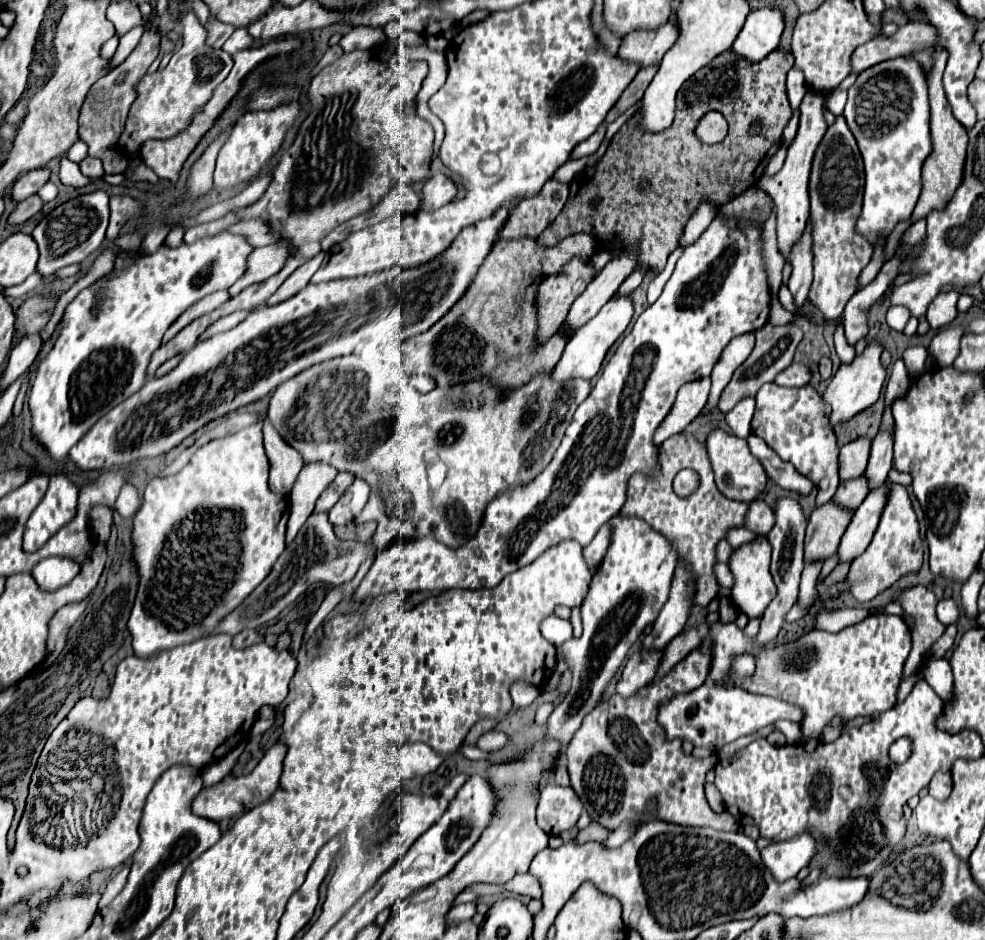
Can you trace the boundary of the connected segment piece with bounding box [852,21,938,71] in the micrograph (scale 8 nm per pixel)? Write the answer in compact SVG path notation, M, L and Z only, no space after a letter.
M908 21L894 35L884 37L882 33L858 47L852 55L852 69L862 71L880 61L894 59L898 55L912 55L914 51L922 51L938 43L938 31L930 23L924 21Z

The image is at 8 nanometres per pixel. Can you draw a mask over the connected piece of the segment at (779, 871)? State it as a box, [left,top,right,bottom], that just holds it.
[760,833,816,883]

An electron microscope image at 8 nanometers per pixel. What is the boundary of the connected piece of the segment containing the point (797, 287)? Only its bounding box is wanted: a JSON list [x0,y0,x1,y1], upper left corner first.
[788,225,812,309]

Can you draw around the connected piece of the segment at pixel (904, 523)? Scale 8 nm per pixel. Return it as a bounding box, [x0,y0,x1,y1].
[848,481,922,603]

